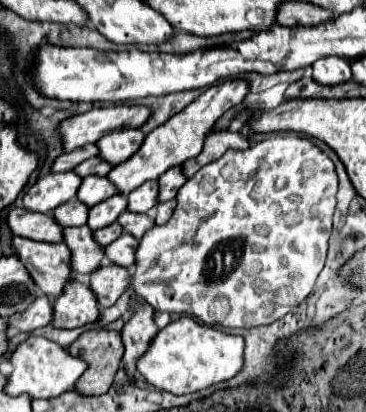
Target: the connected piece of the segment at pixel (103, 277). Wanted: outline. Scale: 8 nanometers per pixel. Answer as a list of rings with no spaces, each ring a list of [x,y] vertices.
[[[102,265],[90,273],[88,285],[102,309],[112,307],[128,287],[128,271],[118,265]]]

